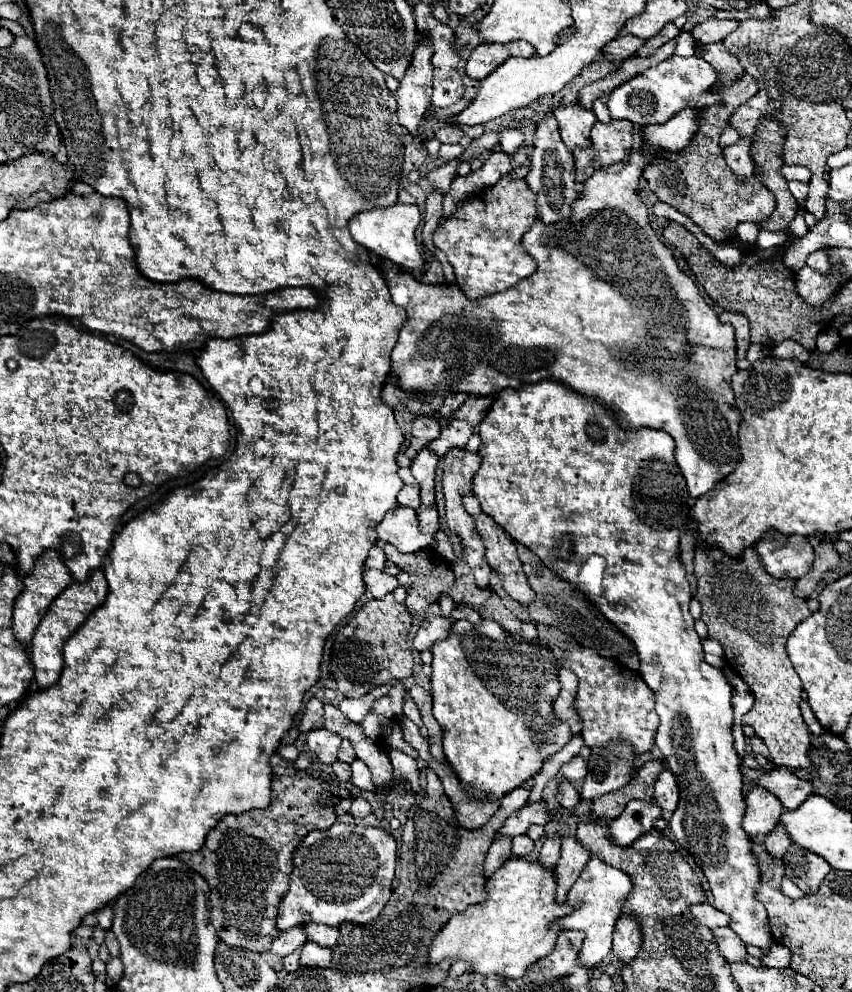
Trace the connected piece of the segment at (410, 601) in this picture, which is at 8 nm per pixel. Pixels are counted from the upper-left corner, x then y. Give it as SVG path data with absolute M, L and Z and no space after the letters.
M384 544L384 554L392 564L410 574L412 586L406 590L406 608L414 614L426 612L454 584L450 564L430 548L404 554Z

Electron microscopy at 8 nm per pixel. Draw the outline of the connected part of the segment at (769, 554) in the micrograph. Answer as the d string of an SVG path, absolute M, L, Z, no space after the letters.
M772 532L760 542L756 542L756 552L766 568L766 572L774 578L802 578L814 562L814 548L806 536L786 536L780 532Z

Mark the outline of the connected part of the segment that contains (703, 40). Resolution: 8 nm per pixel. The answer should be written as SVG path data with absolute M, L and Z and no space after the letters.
M708 18L706 22L694 26L692 36L696 44L710 44L710 42L722 42L730 32L738 28L736 20L714 20Z

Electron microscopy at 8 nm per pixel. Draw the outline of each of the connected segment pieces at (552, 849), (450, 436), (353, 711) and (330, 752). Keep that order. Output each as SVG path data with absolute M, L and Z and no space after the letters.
M546 838L540 848L538 864L544 866L546 870L554 870L558 858L560 858L560 838Z
M452 422L452 424L448 424L448 426L444 424L440 436L438 436L436 440L428 442L426 448L428 448L430 452L434 452L440 460L444 460L450 448L464 446L470 436L472 436L472 426L468 426L466 422Z
M388 682L388 684L384 684L384 686L378 686L378 688L374 688L372 692L368 692L366 696L362 696L362 698L358 698L358 700L344 698L338 708L344 712L344 716L346 716L348 720L352 720L352 722L362 722L362 720L372 712L374 702L376 702L378 698L382 698L382 696L390 690L390 686L392 686L392 682Z
M320 728L320 730L310 730L306 742L308 742L308 750L316 758L320 758L326 764L332 764L336 760L342 738L338 734L332 734L326 728Z

